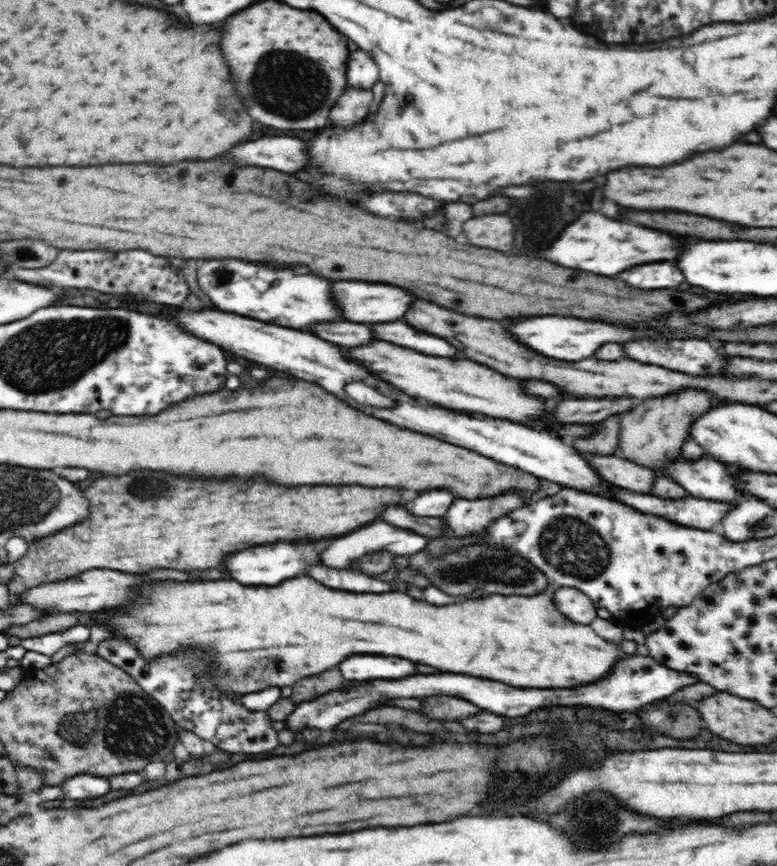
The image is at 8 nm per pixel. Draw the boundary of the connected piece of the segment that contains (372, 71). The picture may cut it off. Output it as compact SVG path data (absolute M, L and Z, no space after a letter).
M357 49L349 55L346 69L347 87L371 89L379 81L379 69L372 56Z

